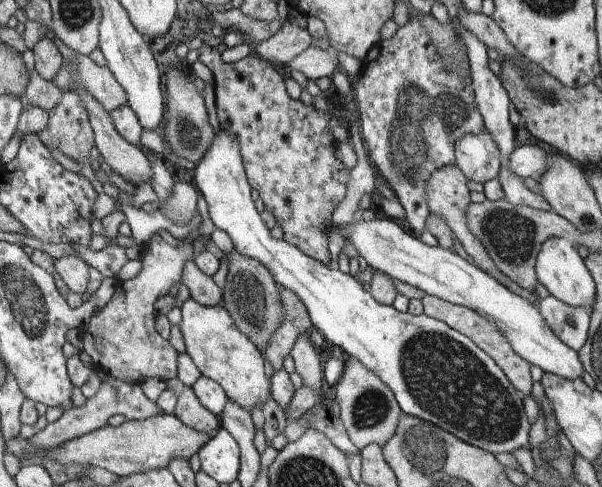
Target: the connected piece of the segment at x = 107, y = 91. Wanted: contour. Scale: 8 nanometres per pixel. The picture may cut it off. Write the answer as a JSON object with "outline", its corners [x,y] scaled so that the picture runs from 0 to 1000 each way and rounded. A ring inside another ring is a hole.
{"outline":[[[126,109],[125,133],[103,131],[88,162],[105,189],[121,177],[138,177],[164,211],[184,232],[211,214],[211,193],[176,133],[164,136],[148,115]]]}

